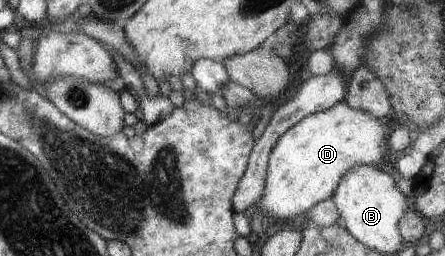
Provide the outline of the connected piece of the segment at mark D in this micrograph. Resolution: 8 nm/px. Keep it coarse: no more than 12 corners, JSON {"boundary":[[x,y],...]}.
{"boundary":[[342,101],[274,146],[256,205],[299,221],[391,127]]}

